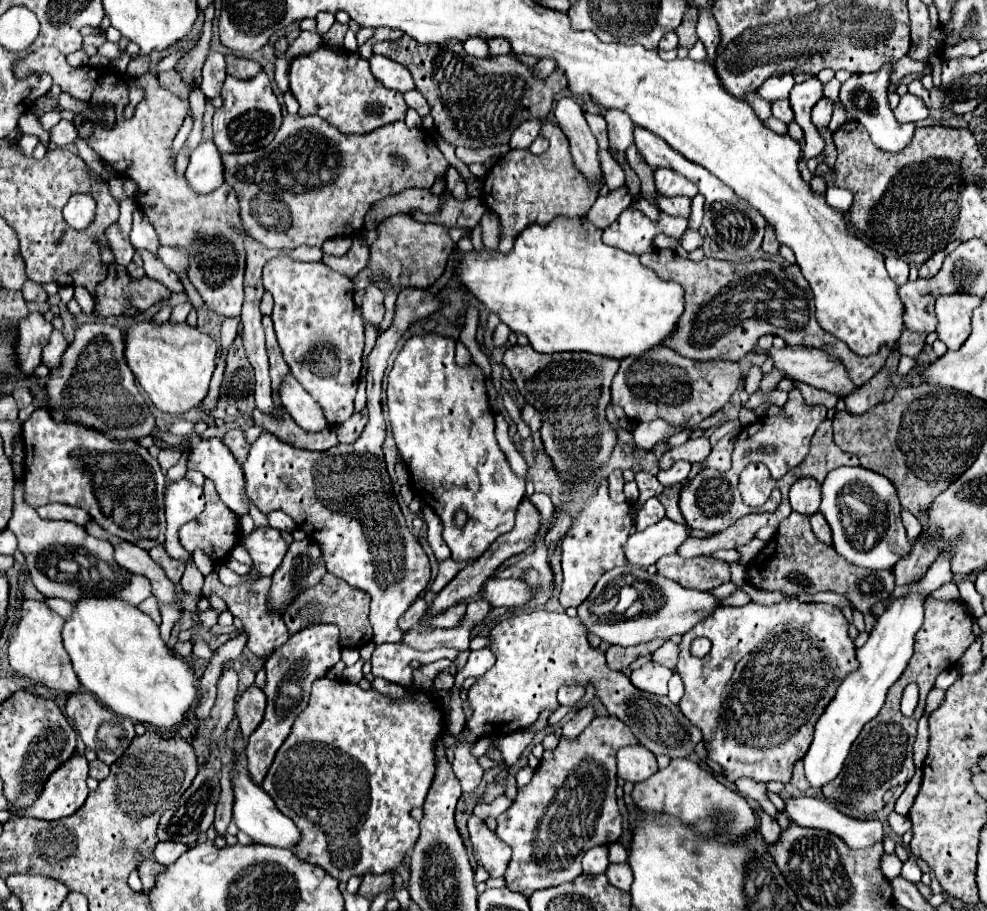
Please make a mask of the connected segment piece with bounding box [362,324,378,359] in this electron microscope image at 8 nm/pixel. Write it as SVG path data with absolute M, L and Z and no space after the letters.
M368 324L365 325L365 347L363 350L362 359L367 358L370 352L372 351L372 348L376 343L377 335L378 335L377 327Z

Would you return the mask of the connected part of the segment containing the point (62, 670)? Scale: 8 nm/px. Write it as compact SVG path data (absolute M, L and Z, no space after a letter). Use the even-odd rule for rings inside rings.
M22 600L16 634L12 636L12 640L8 644L8 662L10 662L12 670L18 672L20 676L26 676L48 688L56 688L66 694L72 694L72 692L80 690L80 682L76 680L76 674L72 670L72 664L68 660L68 654L64 652L64 646L60 640L62 622L64 622L64 618L58 616L56 612L50 612L50 608L44 602Z

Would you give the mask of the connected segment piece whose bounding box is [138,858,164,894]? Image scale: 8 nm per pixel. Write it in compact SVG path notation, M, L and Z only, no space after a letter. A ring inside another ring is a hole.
M150 858L150 860L140 862L138 872L140 872L140 880L142 880L142 884L144 884L144 888L142 888L142 890L144 890L146 894L150 894L150 892L152 892L154 884L156 884L156 876L160 874L160 870L164 872L164 868L162 868L160 864L156 864L152 858Z

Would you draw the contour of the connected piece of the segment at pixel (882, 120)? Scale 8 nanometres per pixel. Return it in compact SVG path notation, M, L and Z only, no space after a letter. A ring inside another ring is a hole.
M886 62L878 72L872 74L854 74L850 80L846 80L840 88L840 102L844 104L844 108L854 116L854 120L858 120L870 134L870 140L886 152L900 152L904 150L912 136L914 136L914 128L916 124L900 124L896 122L896 118L892 116L892 110L888 106L888 98L886 98L886 84L890 84L890 74L893 71L896 62Z

